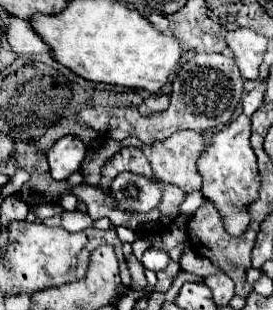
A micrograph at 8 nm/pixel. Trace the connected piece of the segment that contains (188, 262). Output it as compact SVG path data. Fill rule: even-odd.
M185 250L183 256L181 256L181 268L195 274L195 276L201 276L201 278L207 278L207 276L213 276L217 272L223 272L221 268L217 268L211 260L195 254L193 250Z

